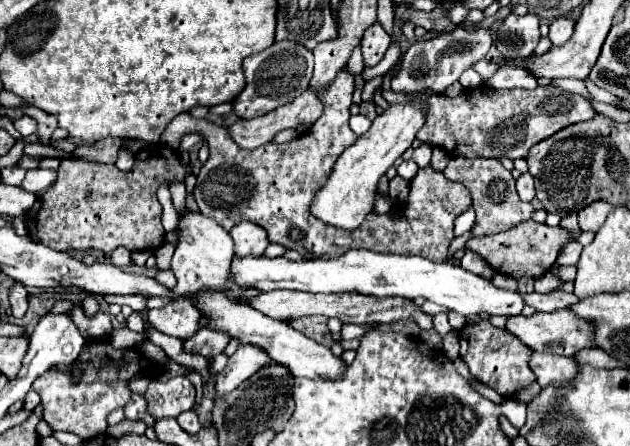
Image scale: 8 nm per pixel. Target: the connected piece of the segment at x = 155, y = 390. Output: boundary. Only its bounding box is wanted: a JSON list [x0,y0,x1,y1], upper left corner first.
[147,376,195,420]

